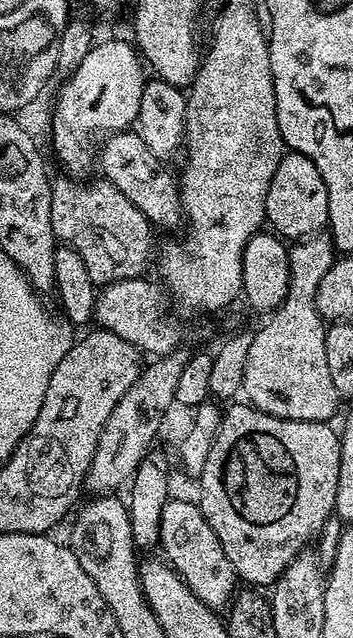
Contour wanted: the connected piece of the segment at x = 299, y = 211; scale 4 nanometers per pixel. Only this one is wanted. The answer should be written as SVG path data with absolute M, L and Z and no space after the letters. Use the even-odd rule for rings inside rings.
M284 153L281 164L277 164L277 172L273 172L273 180L269 180L265 212L270 229L283 240L308 238L327 226L329 192L325 188L325 180L321 180L321 172L317 172L317 164L313 164L309 156Z

